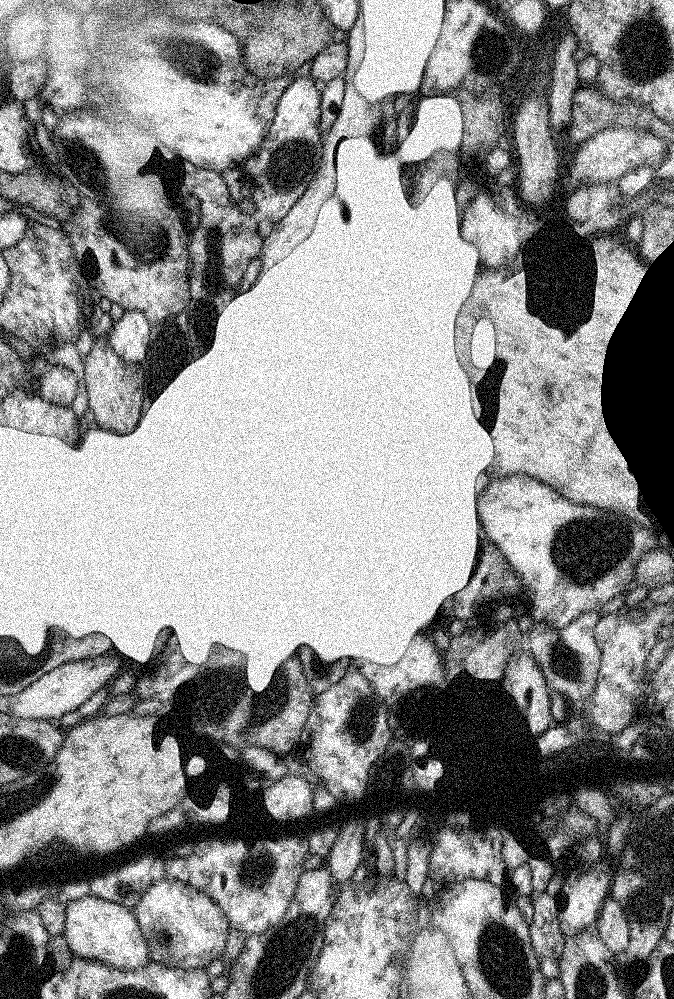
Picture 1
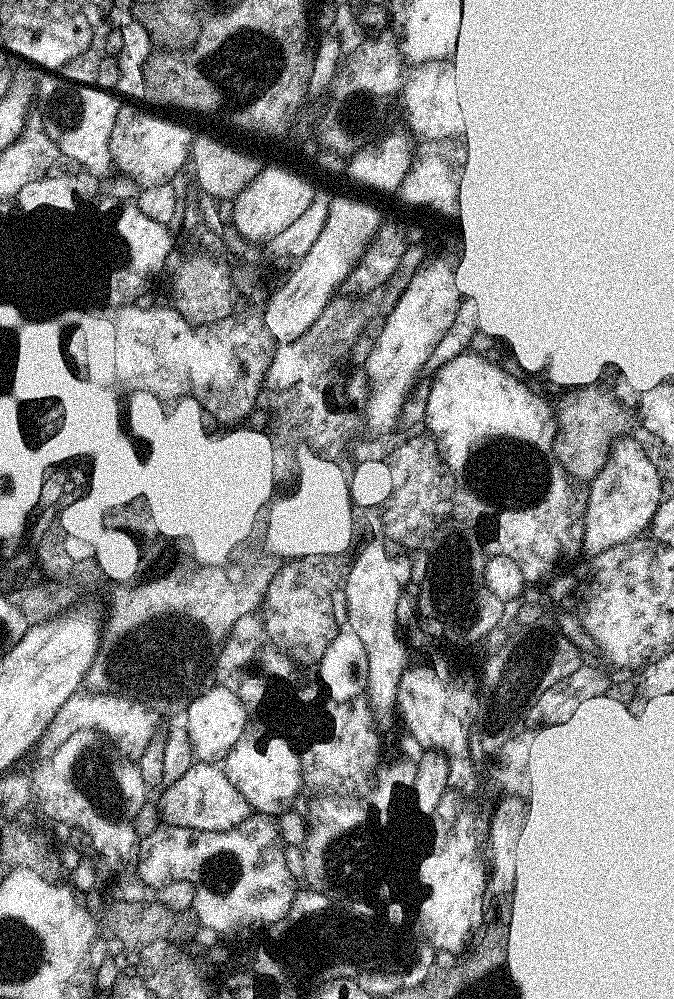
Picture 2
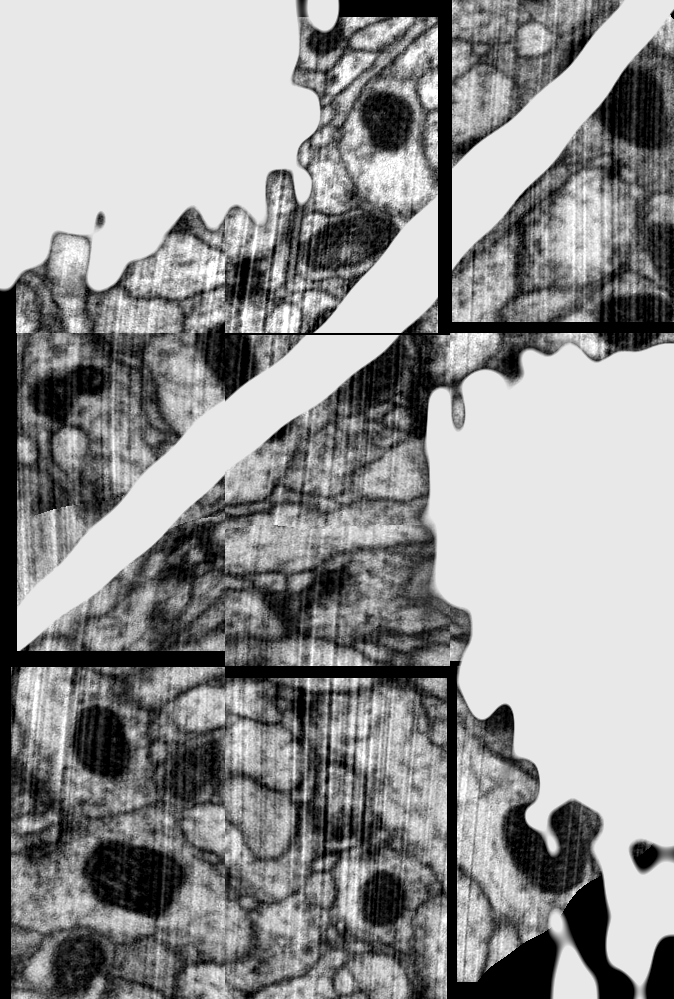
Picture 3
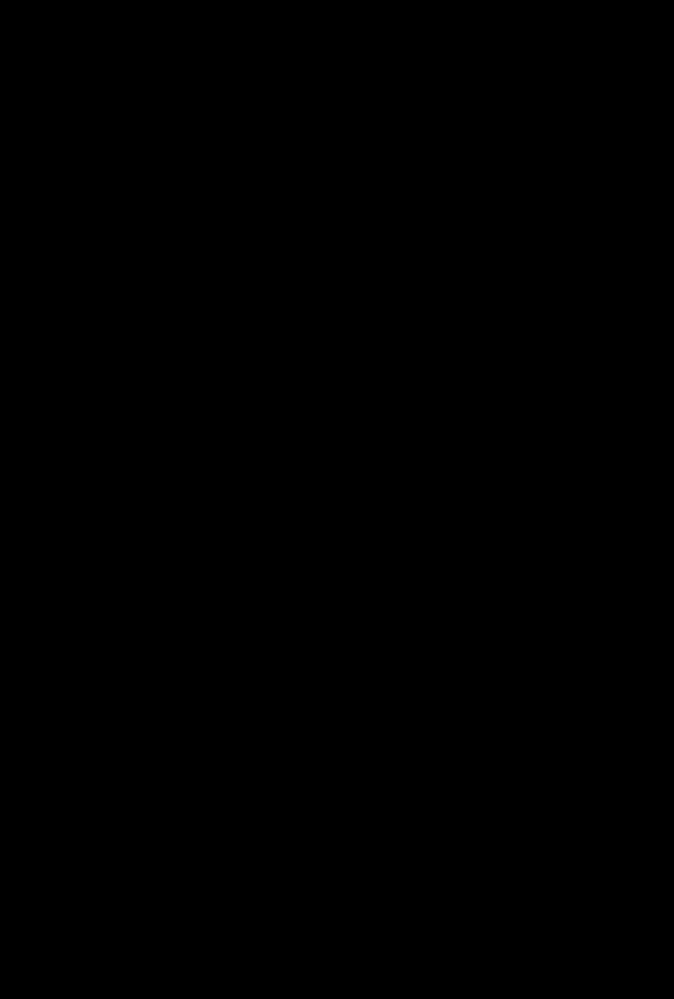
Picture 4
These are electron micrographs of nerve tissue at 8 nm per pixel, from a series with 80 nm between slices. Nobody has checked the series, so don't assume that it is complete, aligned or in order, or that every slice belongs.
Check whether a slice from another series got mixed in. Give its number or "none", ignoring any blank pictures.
none

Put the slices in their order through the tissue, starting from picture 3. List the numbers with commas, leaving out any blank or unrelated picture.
3, 2, 1

